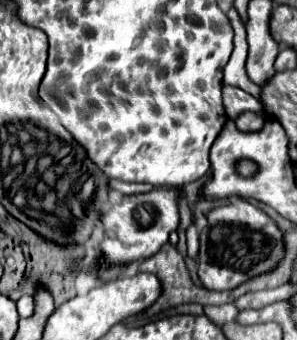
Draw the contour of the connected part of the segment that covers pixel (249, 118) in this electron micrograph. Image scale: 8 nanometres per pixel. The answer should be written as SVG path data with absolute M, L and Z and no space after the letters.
M252 111L242 113L242 115L236 119L236 127L240 127L240 131L254 131L256 127L260 127L258 115L254 115Z

